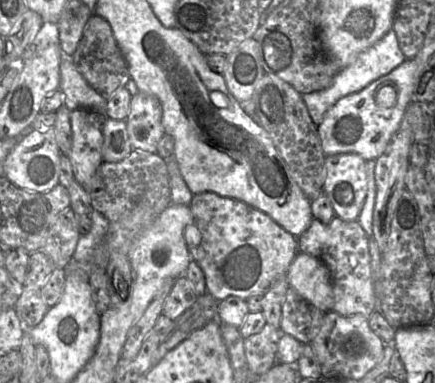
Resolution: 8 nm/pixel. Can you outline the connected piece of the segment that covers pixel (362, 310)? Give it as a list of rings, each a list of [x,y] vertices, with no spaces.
[[[334,217],[328,224],[313,218],[309,228],[298,237],[299,252],[319,258],[328,268],[333,289],[333,308],[338,314],[367,318],[377,310],[372,279],[369,238],[357,220],[344,221]]]

